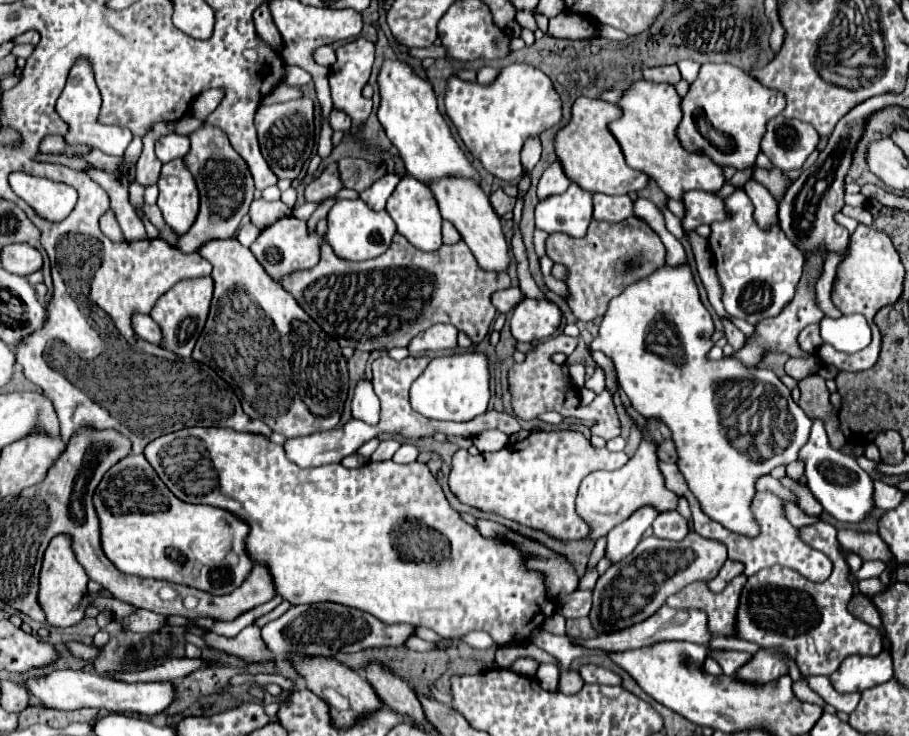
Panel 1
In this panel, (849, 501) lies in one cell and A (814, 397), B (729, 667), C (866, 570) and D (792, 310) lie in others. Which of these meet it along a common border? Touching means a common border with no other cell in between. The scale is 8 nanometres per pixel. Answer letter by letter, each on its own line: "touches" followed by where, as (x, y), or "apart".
A: touches (826, 432)
B: apart
C: apart
D: apart

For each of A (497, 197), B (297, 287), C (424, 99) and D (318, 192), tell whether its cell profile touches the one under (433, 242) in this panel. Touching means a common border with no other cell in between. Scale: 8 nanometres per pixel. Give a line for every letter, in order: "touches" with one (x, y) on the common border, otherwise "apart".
A: apart
B: touches (414, 245)
C: touches (416, 177)
D: apart

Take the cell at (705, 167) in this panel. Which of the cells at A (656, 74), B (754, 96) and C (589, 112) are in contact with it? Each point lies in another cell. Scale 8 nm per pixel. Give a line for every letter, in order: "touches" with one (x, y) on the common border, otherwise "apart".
A: touches (658, 82)
B: touches (689, 149)
C: touches (620, 144)

